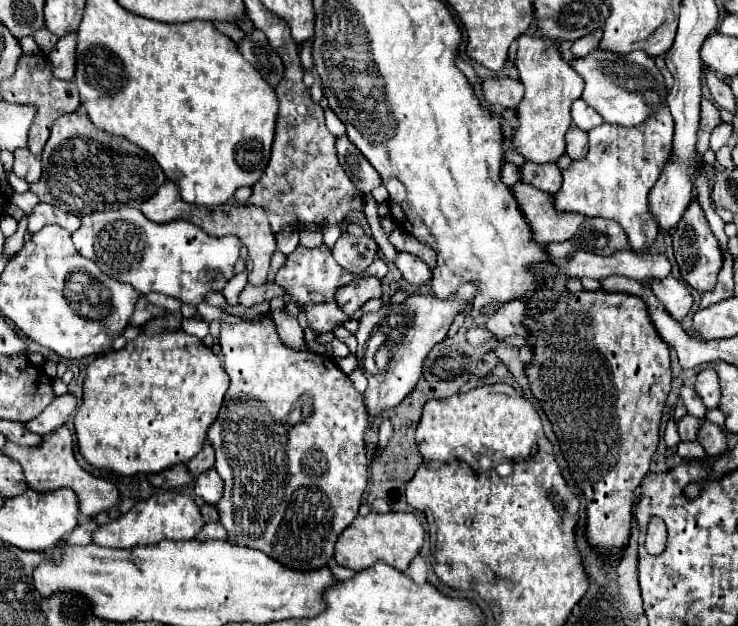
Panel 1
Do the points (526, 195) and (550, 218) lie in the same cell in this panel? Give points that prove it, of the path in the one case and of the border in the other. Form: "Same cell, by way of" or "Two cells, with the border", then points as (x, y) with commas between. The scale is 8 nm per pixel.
Same cell, by way of (537, 208)

